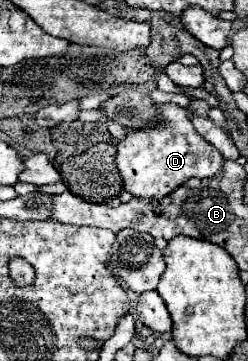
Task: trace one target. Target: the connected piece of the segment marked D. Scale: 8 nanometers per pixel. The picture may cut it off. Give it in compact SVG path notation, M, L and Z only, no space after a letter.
M190 99L188 107L174 103L162 103L156 107L156 125L144 129L128 129L126 137L116 141L116 167L120 169L124 189L136 197L162 199L180 183L190 177L208 177L220 173L222 153L208 143L192 125L192 117L208 117L210 107L204 101Z

